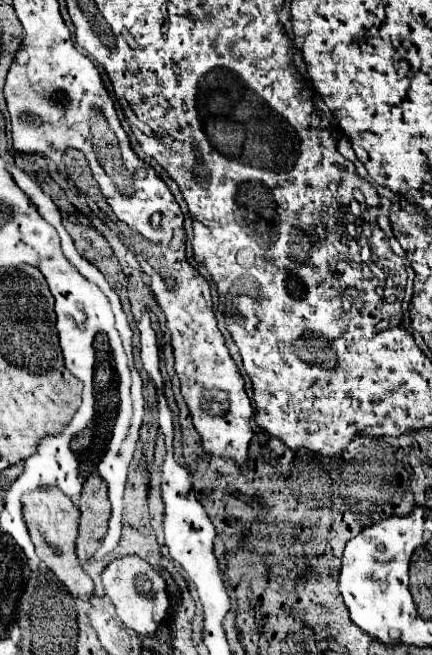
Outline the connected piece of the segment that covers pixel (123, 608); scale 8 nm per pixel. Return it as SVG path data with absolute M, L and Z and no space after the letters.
M124 556L118 560L112 560L106 570L102 572L102 584L104 584L104 594L112 600L118 618L122 624L142 636L154 634L158 624L164 620L170 600L166 594L166 584L162 576L142 558L138 556Z

